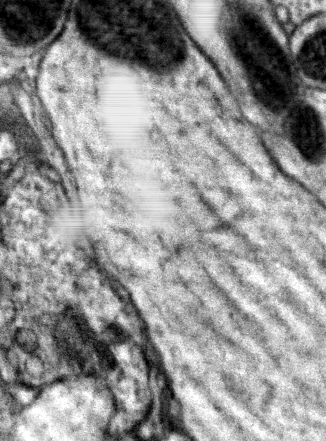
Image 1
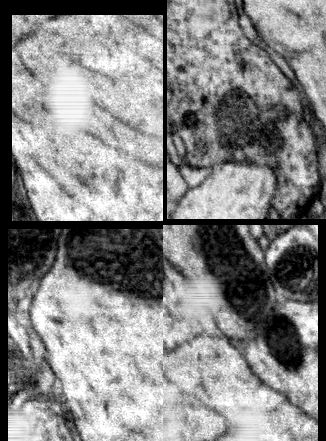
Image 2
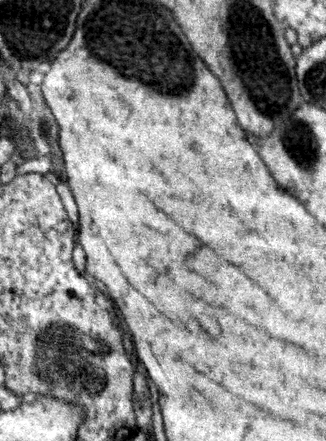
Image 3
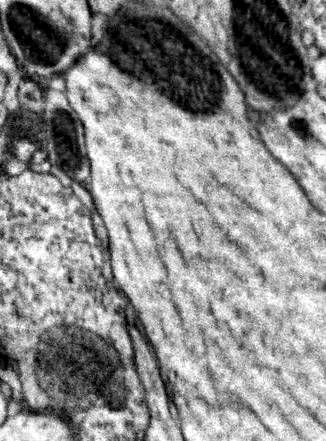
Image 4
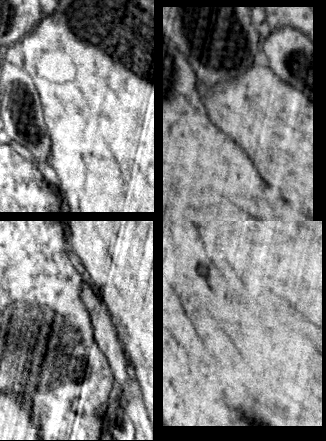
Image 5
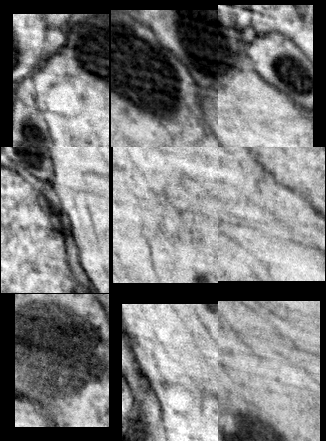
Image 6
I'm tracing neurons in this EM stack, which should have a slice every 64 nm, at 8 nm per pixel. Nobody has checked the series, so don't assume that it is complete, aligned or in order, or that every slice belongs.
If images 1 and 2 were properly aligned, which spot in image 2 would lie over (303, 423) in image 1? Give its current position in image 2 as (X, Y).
(156, 206)

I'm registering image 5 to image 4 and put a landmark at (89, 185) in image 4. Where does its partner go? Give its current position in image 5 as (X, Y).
(49, 153)

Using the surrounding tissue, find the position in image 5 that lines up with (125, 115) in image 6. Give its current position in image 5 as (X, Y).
(125, 86)

